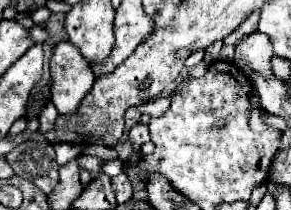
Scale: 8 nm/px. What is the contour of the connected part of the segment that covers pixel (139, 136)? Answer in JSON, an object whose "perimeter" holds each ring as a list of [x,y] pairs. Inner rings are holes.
{"perimeter":[[[136,122],[136,124],[128,130],[128,140],[130,140],[132,144],[146,144],[146,142],[150,140],[148,130],[146,130],[146,124]]]}

